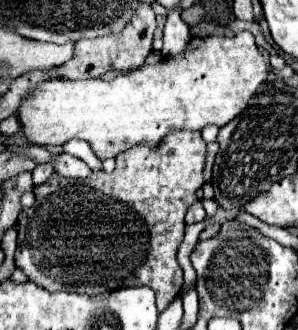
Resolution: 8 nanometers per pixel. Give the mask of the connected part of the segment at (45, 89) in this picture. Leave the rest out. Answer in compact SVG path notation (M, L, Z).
M240 32L232 38L192 38L184 52L172 58L164 58L154 66L118 74L112 80L46 80L32 88L28 98L20 102L16 116L30 144L64 146L68 140L78 138L86 140L100 160L106 160L118 156L120 152L136 144L156 148L172 130L202 130L208 124L220 128L226 126L248 106L248 100L256 92L256 88L266 80L266 76L268 64L264 62L264 56L258 52L254 36L250 32Z

